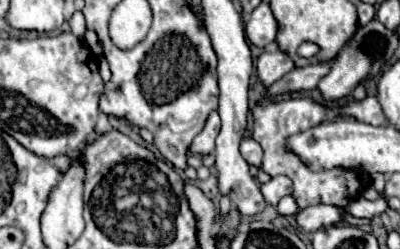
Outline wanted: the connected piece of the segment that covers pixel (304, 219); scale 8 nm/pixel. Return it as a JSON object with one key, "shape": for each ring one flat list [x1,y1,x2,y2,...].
{"shape":[[317,204,317,206,309,206,305,210,299,210,295,220,297,226,303,232,315,232,319,228,327,228,331,224,341,222,341,210,335,206,327,206,327,204]]}

